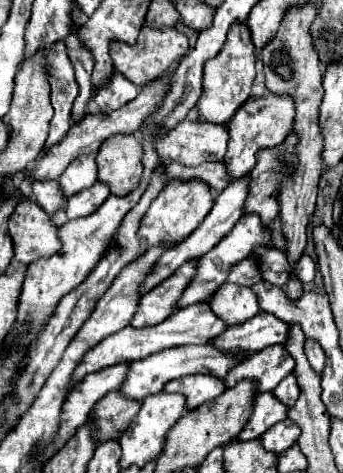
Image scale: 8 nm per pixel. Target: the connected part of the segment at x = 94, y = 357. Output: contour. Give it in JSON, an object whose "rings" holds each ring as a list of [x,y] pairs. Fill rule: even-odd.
{"rings":[[[204,301],[174,311],[164,323],[158,323],[154,327],[136,329],[136,327],[128,325],[128,327],[124,327],[124,331],[110,335],[108,339],[104,339],[104,343],[100,343],[92,351],[88,351],[88,359],[84,359],[84,363],[80,363],[80,367],[76,369],[76,383],[80,379],[84,379],[88,373],[100,371],[104,367],[110,367],[110,365],[116,365],[122,361],[144,359],[144,357],[158,353],[158,351],[164,351],[168,347],[180,347],[180,345],[188,345],[188,343],[210,343],[214,337],[218,337],[226,329],[228,329],[228,325]]]}

